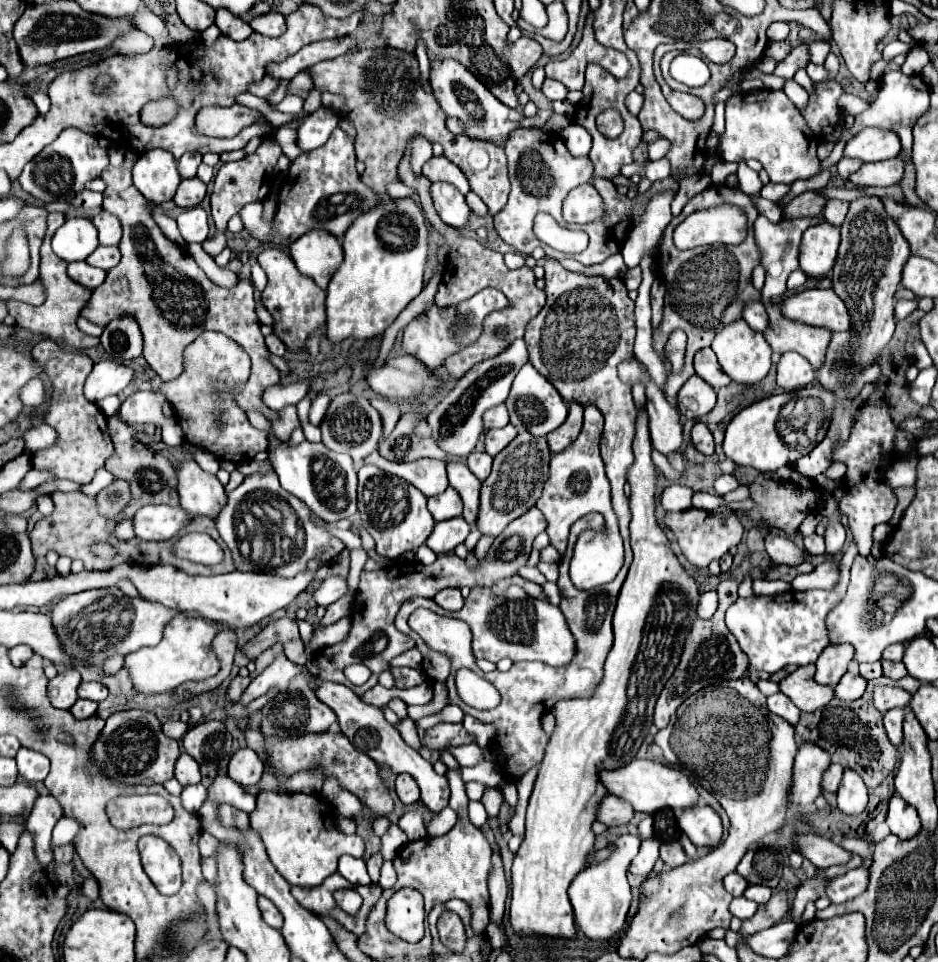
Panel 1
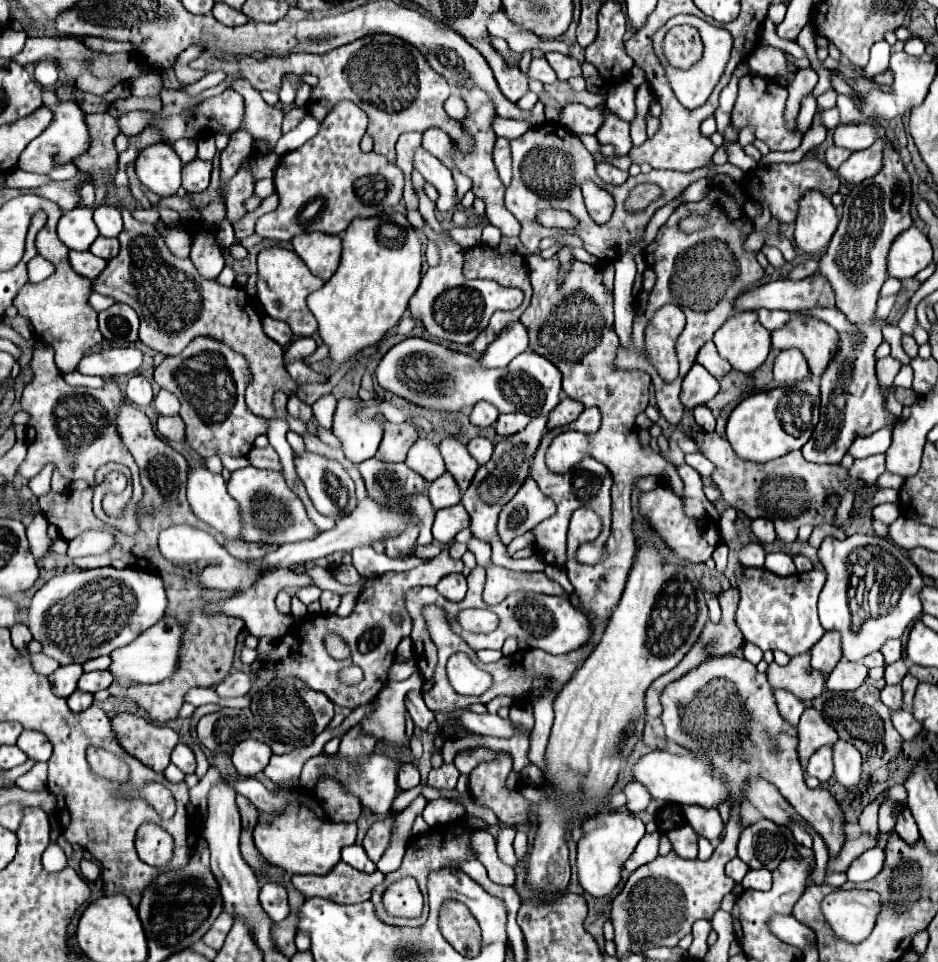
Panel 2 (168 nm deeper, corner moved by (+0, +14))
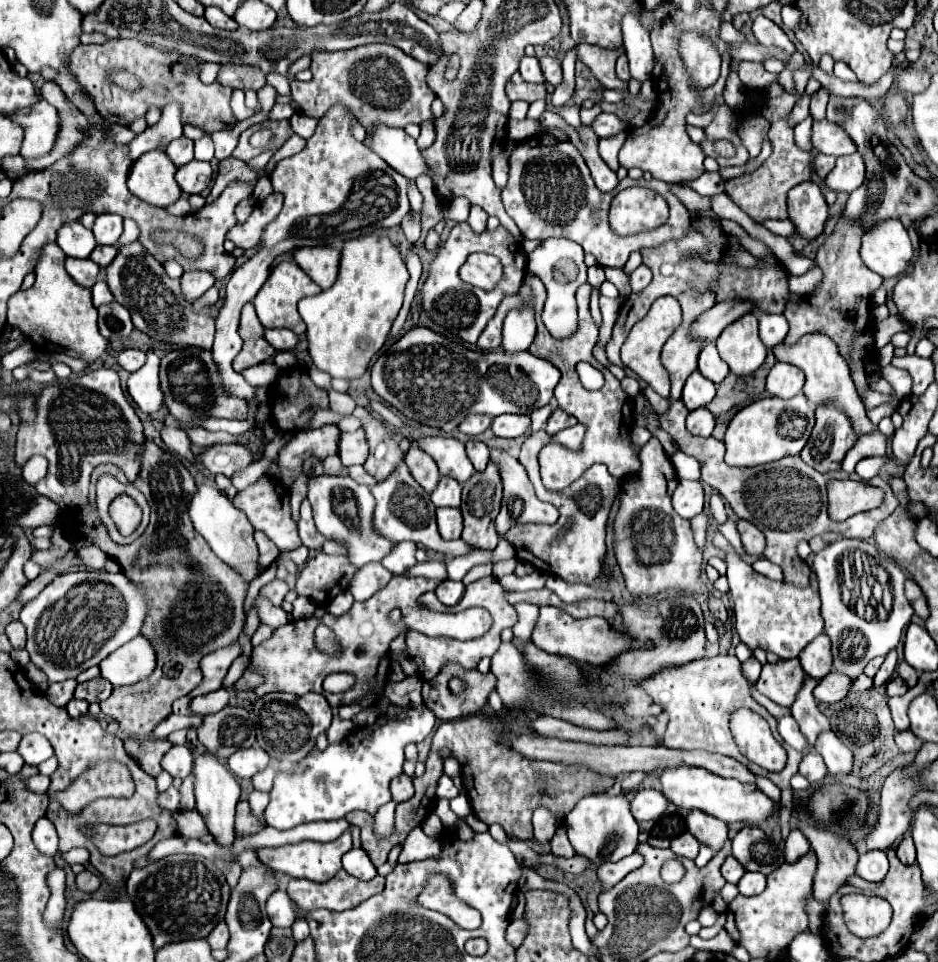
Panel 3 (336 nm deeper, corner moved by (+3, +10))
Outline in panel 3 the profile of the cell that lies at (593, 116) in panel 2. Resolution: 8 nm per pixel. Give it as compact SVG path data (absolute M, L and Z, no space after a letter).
M601 113L601 115L595 117L591 129L595 131L597 137L611 137L611 135L623 131L625 127L623 127L623 121L617 115L613 115L613 113Z

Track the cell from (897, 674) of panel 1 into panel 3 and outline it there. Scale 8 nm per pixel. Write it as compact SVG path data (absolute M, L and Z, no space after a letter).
M893 677L893 679L887 683L887 695L893 697L893 695L903 695L903 693L907 693L907 687L905 687L903 679L901 679L901 677Z

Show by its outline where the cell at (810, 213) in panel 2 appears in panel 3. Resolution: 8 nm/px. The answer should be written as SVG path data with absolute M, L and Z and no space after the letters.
M801 183L789 191L789 219L795 223L797 235L805 241L817 239L829 217L825 197L817 183Z

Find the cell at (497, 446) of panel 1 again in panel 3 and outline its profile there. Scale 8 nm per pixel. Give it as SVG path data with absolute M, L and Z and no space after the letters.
M499 415L493 419L493 433L497 437L521 437L527 433L531 419L527 415Z

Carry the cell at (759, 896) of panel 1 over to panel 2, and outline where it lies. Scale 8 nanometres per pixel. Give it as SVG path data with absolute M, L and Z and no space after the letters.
M758 869L758 871L748 871L746 877L740 883L744 889L758 889L758 891L768 891L772 887L772 873L766 869Z

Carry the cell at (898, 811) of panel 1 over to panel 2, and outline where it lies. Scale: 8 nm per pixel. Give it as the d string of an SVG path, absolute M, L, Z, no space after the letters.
M904 809L902 813L898 813L898 823L896 823L894 831L896 831L908 845L916 845L916 843L920 841L920 833L918 833L916 821L912 819L910 809Z

